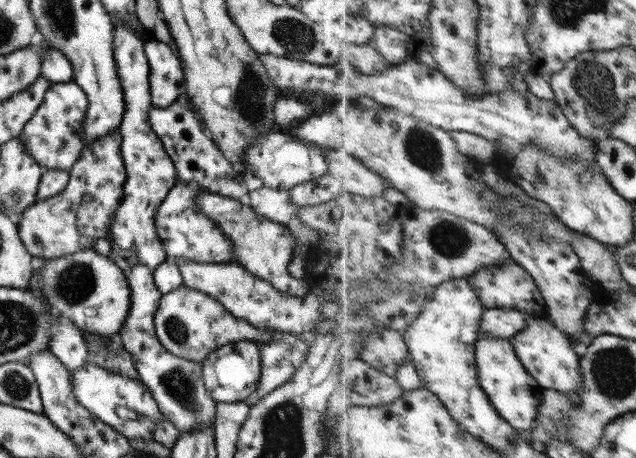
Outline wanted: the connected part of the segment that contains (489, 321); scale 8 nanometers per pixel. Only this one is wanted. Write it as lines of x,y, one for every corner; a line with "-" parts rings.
486,308
480,338
497,336
497,338
513,339
529,326
529,312
521,310

